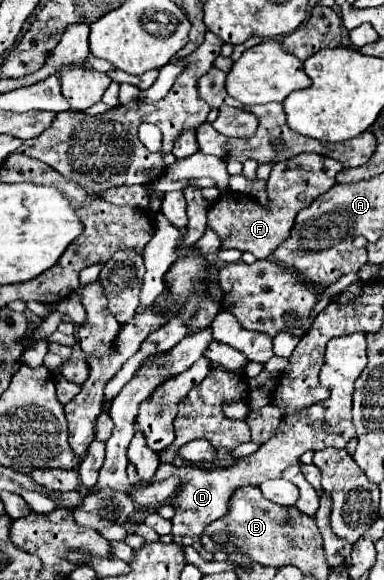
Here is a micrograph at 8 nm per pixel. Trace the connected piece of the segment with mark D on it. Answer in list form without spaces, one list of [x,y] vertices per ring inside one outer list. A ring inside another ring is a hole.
[[[355,333],[355,335],[345,335],[345,337],[335,337],[329,341],[327,351],[325,351],[325,365],[321,369],[321,383],[331,389],[331,397],[323,401],[321,405],[313,405],[309,409],[301,409],[295,417],[281,419],[277,433],[259,447],[257,453],[239,459],[231,467],[211,467],[203,469],[197,465],[171,465],[171,463],[159,463],[157,473],[154,475],[155,481],[163,481],[171,475],[181,477],[181,489],[177,495],[173,495],[171,505],[175,509],[173,521],[173,541],[181,545],[191,545],[205,561],[213,561],[213,553],[205,551],[201,545],[201,535],[205,533],[205,525],[213,523],[215,519],[225,515],[229,497],[233,491],[241,485],[259,485],[261,481],[267,479],[287,479],[295,483],[301,493],[299,501],[295,507],[309,515],[315,517],[317,507],[319,507],[319,497],[315,495],[315,489],[303,477],[301,472],[301,455],[305,451],[317,451],[325,447],[337,447],[345,449],[345,445],[355,437],[355,427],[351,421],[351,399],[353,399],[353,389],[355,381],[361,375],[361,371],[367,367],[367,341],[365,335]]]

